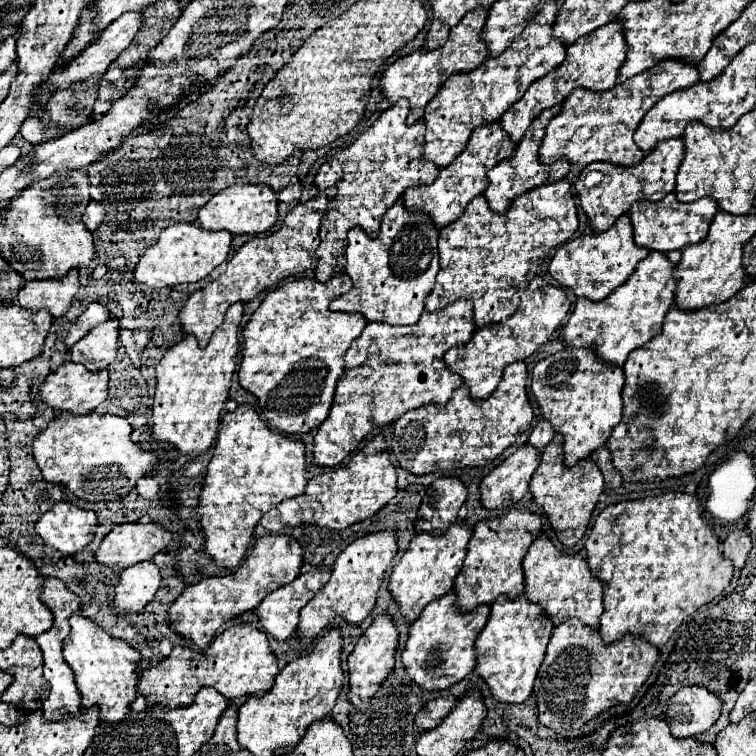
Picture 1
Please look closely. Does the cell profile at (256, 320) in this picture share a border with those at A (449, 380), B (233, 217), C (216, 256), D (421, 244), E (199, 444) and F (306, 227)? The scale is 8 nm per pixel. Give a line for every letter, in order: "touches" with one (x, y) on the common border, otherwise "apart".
A: touches (341, 375)
B: apart
C: apart
D: touches (344, 294)
E: touches (240, 337)
F: touches (276, 284)

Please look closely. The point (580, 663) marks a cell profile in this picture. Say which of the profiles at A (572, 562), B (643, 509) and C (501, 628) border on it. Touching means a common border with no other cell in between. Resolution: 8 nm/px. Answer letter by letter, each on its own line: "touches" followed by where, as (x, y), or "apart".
A: touches (580, 621)
B: touches (623, 635)
C: touches (542, 660)

